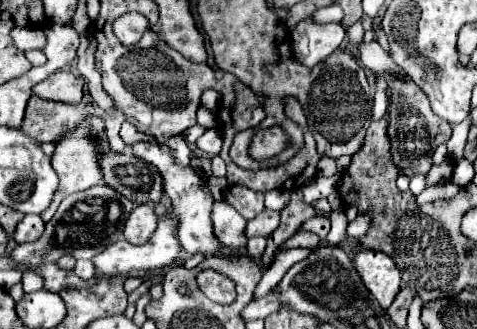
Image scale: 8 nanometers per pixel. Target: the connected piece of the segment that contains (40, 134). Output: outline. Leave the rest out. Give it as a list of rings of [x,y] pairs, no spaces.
[[[32,95],[24,115],[24,133],[40,143],[56,143],[62,141],[66,133],[74,131],[74,127],[86,117],[88,109],[84,103],[52,103]]]

